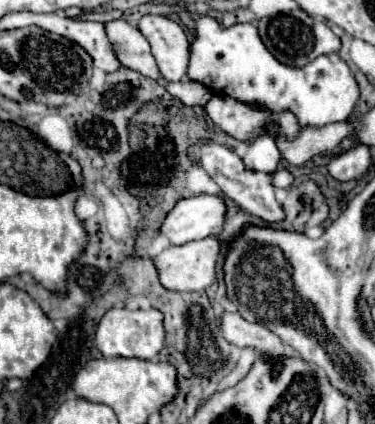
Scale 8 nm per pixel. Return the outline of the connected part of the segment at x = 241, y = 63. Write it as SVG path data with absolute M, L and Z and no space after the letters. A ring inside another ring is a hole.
M209 16L199 18L195 26L187 76L219 96L233 96L241 102L265 106L275 112L291 110L303 126L343 122L359 98L353 72L339 56L319 56L303 68L289 68L275 60L263 46L255 24L225 28Z

